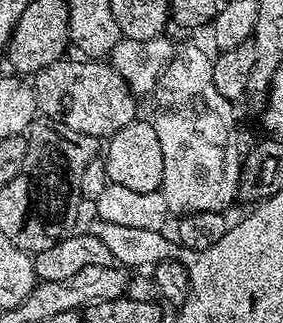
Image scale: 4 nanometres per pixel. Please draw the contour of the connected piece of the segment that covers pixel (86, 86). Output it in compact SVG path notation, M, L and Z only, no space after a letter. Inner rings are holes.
M59 58L32 76L31 86L37 109L44 118L94 137L108 137L119 133L119 129L131 125L138 118L138 96L133 94L127 81L119 77L112 65L105 61L69 58Z

